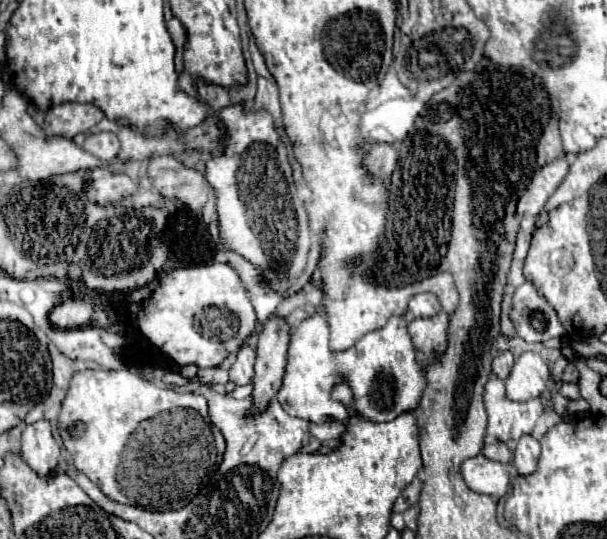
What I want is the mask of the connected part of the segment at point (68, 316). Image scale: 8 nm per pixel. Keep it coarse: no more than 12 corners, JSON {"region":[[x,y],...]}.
{"region":[[84,297],[66,299],[50,313],[54,327],[82,327],[92,319]]}

